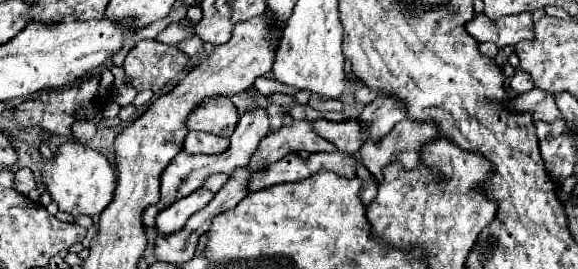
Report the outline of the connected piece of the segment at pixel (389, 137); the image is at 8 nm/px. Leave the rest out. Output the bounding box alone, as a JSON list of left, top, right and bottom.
[360,120,438,180]

